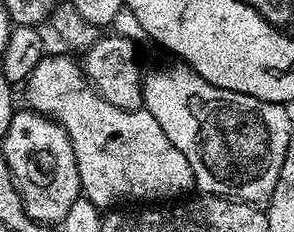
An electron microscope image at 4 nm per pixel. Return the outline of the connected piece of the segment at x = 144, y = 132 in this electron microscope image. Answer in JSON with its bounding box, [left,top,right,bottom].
[27,54,194,209]

